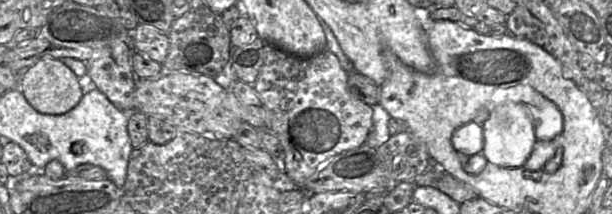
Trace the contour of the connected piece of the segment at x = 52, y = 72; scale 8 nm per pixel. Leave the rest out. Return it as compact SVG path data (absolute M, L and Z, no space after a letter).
M44 58L22 73L18 88L29 104L39 113L62 115L79 103L87 85L92 85L89 79L78 78L62 60Z

